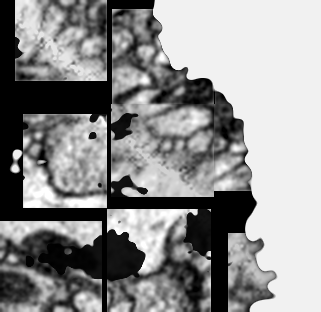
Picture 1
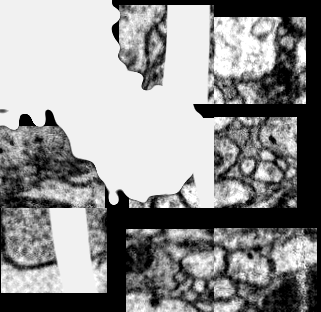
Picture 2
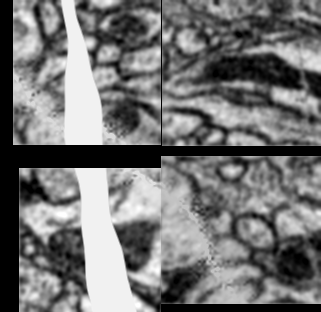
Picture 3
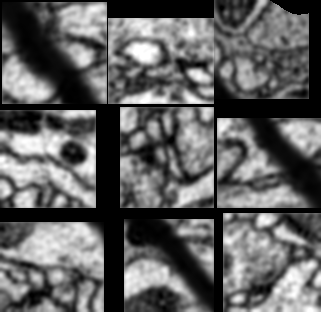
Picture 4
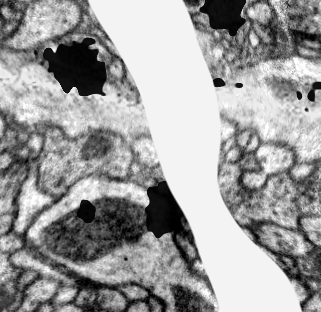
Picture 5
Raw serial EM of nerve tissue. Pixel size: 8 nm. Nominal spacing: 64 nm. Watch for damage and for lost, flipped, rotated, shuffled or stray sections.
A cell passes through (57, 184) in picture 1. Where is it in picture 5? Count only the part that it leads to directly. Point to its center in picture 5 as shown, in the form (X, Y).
(62, 165)

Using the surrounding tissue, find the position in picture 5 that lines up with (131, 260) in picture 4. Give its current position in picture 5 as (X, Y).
(82, 174)

